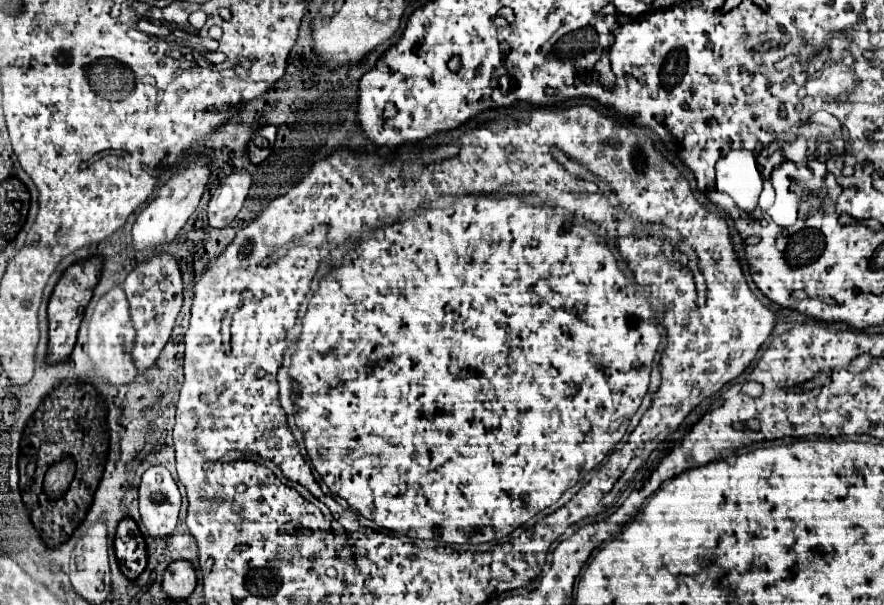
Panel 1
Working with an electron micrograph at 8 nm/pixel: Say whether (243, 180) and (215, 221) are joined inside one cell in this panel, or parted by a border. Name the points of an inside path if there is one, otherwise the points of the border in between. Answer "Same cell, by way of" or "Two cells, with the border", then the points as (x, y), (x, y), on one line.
Same cell, by way of (231, 210)

